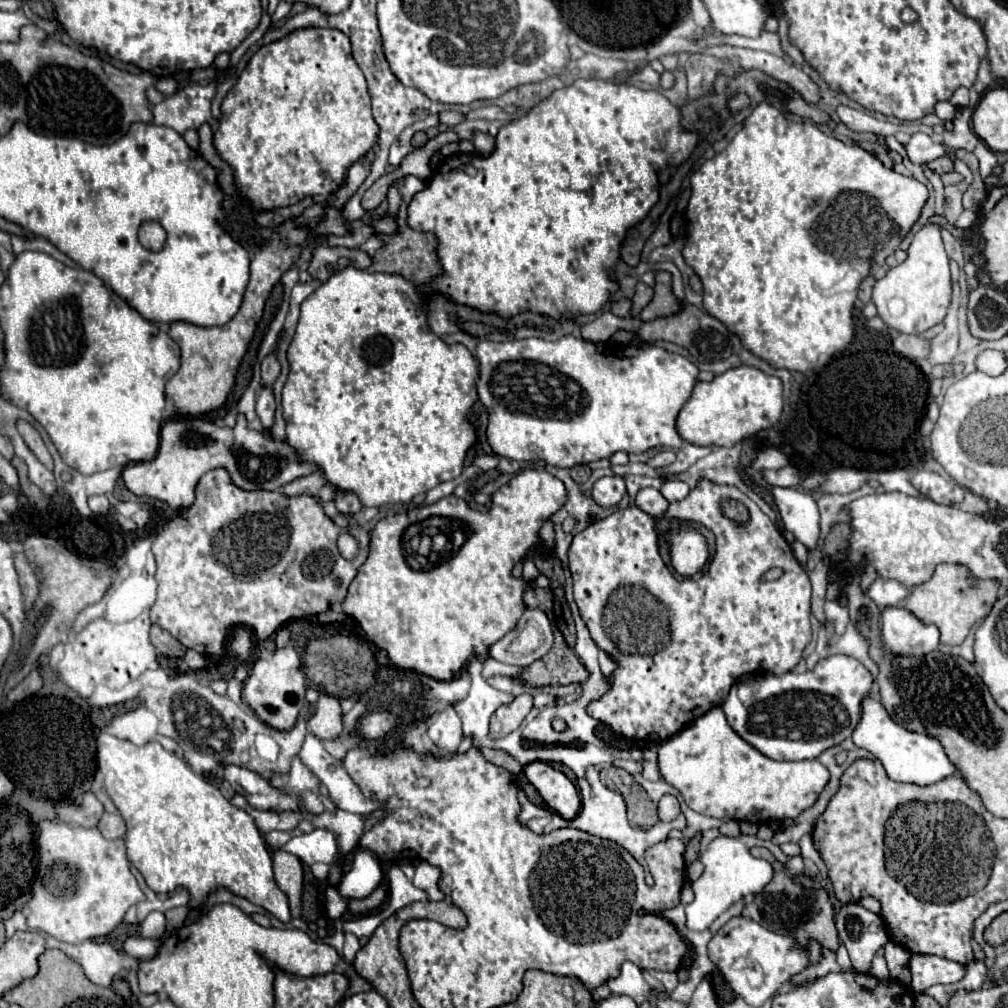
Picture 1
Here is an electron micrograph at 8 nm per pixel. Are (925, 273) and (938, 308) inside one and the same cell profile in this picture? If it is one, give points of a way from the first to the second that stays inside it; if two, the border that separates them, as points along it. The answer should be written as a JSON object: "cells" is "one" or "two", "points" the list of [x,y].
{"cells":"one","points":[[920,293]]}

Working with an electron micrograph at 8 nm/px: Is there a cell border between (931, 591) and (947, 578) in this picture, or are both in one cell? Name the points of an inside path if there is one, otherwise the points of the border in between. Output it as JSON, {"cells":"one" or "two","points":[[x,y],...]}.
{"cells":"one","points":[[938,583]]}

